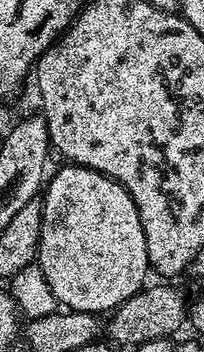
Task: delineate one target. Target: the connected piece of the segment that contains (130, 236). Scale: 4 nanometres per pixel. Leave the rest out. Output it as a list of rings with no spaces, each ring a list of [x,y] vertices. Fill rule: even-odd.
[[[69,163],[68,168],[60,168],[51,173],[46,187],[42,192],[44,213],[42,214],[42,234],[40,235],[40,250],[38,263],[42,274],[46,274],[46,282],[54,294],[57,305],[74,312],[90,312],[93,314],[108,314],[119,308],[122,302],[129,300],[134,294],[138,294],[145,287],[144,279],[150,276],[148,263],[148,250],[146,248],[146,234],[142,230],[142,218],[138,216],[138,206],[134,206],[134,198],[116,180],[111,180],[106,174],[95,172],[89,168],[83,168],[81,164]]]

